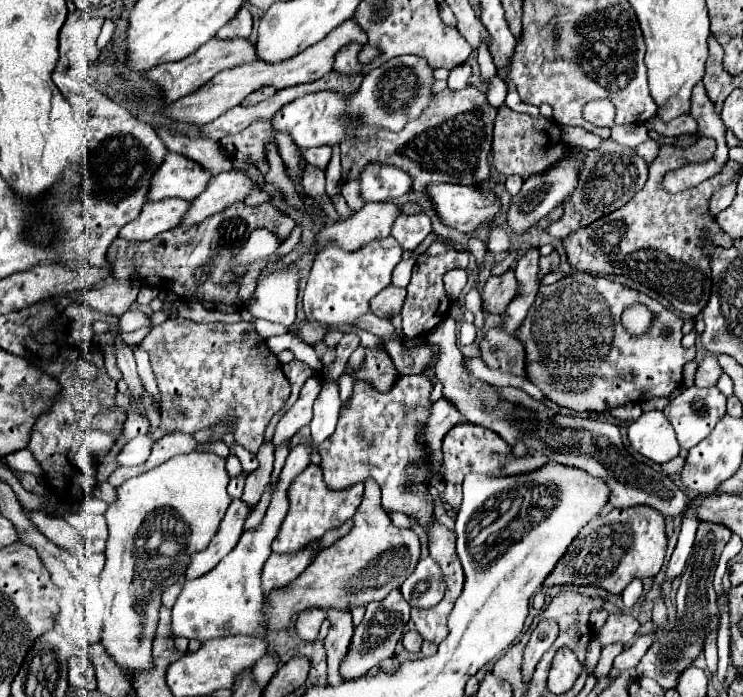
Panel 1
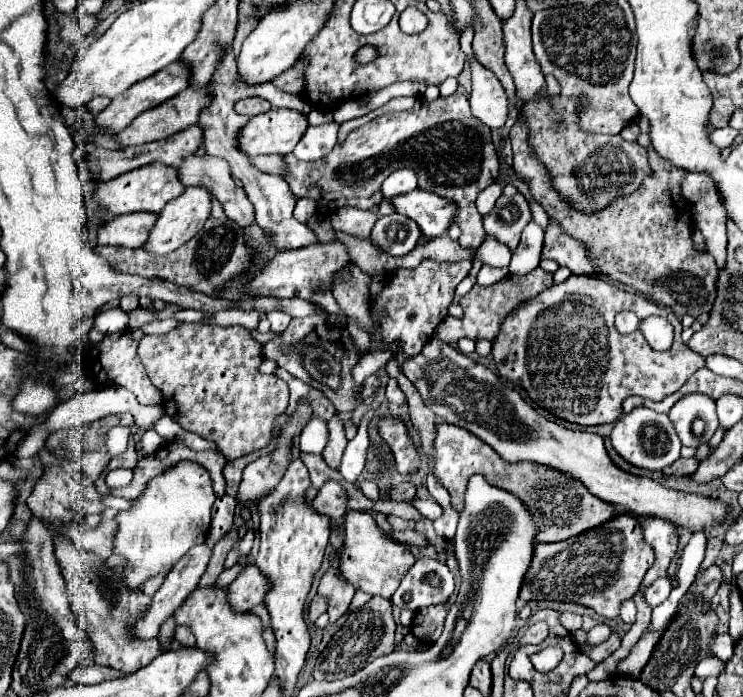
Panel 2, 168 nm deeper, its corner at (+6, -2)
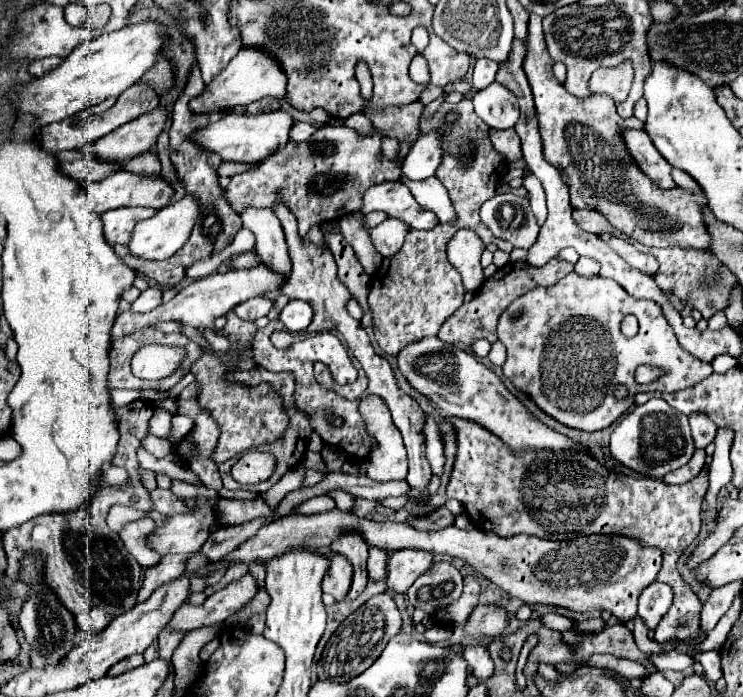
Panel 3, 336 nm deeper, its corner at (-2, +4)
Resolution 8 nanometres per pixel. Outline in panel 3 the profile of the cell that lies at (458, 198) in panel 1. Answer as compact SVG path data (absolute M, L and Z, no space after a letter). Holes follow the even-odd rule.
M400 180L396 182L382 182L376 184L374 188L368 188L362 196L362 214L382 210L390 218L398 218L408 228L418 228L418 230L430 230L438 224L438 218L434 212L424 210L414 196L410 194L408 186Z

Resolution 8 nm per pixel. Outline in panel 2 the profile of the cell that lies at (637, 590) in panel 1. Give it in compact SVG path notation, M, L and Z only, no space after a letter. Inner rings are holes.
M634 600L622 602L622 606L620 606L620 618L622 618L624 622L634 622L634 620L636 620L636 606L634 606Z

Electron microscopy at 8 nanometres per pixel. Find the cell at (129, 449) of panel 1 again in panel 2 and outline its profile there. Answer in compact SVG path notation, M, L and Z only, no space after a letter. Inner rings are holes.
M146 430L144 432L144 440L140 442L140 448L142 448L142 456L150 454L150 452L156 452L162 444L166 444L166 440L162 436L158 436L154 430Z

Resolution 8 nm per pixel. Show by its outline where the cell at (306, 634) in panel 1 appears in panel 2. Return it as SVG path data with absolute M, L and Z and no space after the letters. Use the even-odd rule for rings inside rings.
M314 596L312 602L310 602L310 606L308 606L308 620L310 622L316 622L316 618L322 612L326 612L326 600L322 596Z

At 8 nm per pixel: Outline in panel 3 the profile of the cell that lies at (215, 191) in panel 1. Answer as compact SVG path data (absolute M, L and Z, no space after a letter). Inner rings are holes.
M184 196L182 200L158 210L152 218L138 222L134 226L134 232L132 232L126 248L130 250L132 256L142 258L142 260L166 260L186 244L186 240L192 232L192 226L196 222L196 216L198 216L198 204L196 204L194 196Z

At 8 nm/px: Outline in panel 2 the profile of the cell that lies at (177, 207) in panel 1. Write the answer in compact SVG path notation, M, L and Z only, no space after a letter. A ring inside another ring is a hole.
M146 212L114 216L98 230L98 244L140 248L146 244L146 238L154 228L156 218L158 218L156 214L146 214Z

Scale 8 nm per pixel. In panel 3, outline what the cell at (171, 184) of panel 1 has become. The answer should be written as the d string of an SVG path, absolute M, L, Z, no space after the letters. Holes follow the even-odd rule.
M118 170L100 182L82 182L80 186L96 202L98 214L122 206L146 206L160 210L174 194L166 180L136 176L126 170Z

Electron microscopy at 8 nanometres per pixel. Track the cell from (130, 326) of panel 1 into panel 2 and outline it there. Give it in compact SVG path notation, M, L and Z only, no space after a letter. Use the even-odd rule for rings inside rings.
M170 318L170 320L152 320L152 322L148 322L148 324L142 326L142 332L144 334L166 334L172 328L176 328L176 324L178 322L174 318Z

